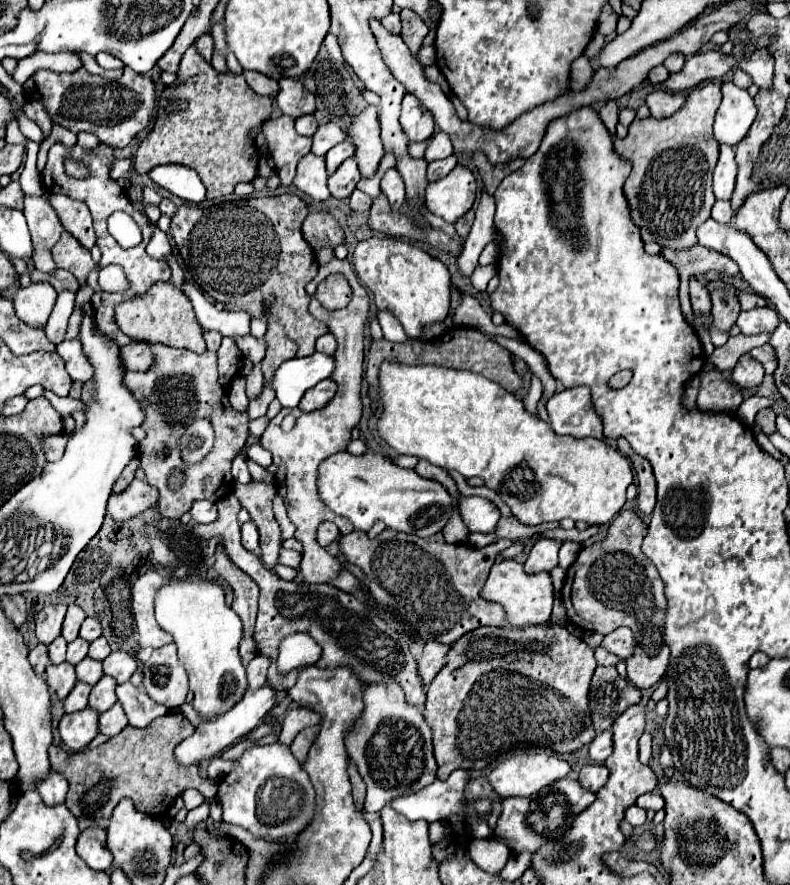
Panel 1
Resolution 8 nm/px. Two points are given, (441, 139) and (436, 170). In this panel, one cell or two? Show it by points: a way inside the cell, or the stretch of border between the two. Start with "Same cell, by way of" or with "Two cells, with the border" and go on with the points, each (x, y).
Two cells, with the border (428, 163), (440, 159), (446, 159), (446, 157), (455, 154)

